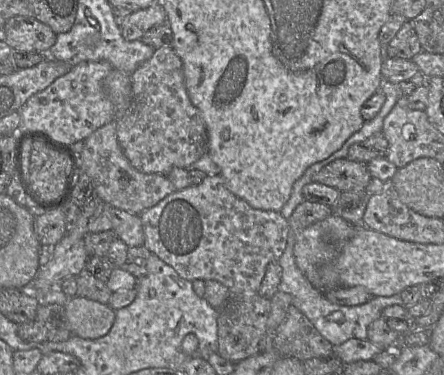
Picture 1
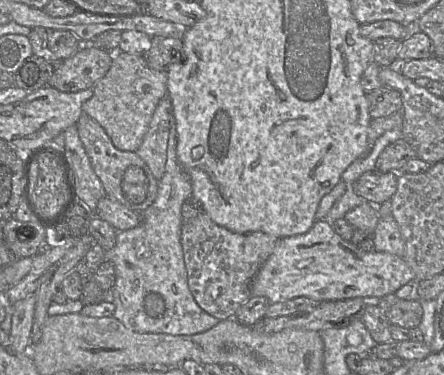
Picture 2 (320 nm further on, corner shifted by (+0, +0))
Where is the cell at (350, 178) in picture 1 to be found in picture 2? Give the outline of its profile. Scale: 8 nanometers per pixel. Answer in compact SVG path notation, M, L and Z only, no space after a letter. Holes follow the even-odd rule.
M370 171L362 174L354 183L356 195L364 198L368 203L379 206L391 200L397 191L399 173L380 173Z

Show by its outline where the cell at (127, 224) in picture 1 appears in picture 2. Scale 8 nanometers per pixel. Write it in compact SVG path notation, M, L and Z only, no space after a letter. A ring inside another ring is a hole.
M77 124L64 131L65 146L60 150L66 161L75 186L78 202L94 213L98 202L106 196L78 134Z

